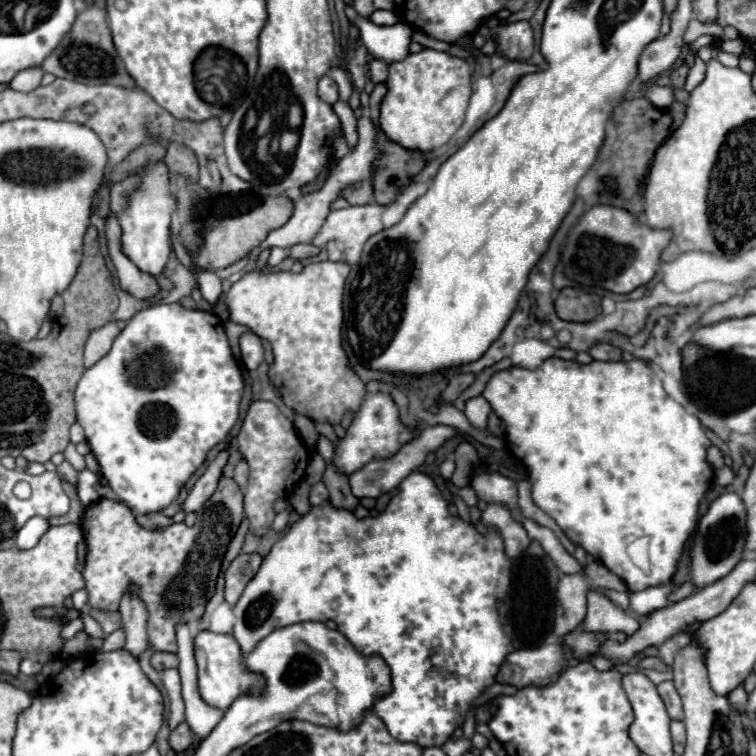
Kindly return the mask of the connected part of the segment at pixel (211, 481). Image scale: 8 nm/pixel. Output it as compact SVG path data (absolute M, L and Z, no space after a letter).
M220 450L218 456L208 464L206 472L196 480L192 492L188 494L186 502L184 502L184 512L194 512L194 510L200 510L202 504L214 494L216 486L218 486L218 480L222 476L222 470L228 462L228 450Z

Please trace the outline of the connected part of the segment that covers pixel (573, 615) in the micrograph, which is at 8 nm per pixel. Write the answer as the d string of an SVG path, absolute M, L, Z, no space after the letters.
M596 560L586 564L582 572L564 574L560 578L558 590L556 590L556 598L558 598L556 624L554 624L556 636L564 636L582 624L586 616L586 594L598 588L628 592L624 582Z

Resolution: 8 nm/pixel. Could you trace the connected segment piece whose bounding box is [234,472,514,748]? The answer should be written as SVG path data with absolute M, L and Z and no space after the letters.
M412 472L408 478L404 478L404 482L400 484L400 492L390 500L386 510L376 518L360 520L354 516L354 512L334 508L332 504L312 506L304 516L300 516L300 520L296 520L286 530L286 534L272 546L272 550L264 556L258 574L248 582L248 586L244 588L244 594L236 602L236 606L234 606L234 616L236 616L234 638L238 640L242 652L248 654L254 650L254 646L256 646L256 642L260 642L260 638L264 638L266 634L270 634L276 628L298 624L298 622L308 622L308 620L316 620L316 622L334 620L338 630L350 640L350 644L362 656L374 656L374 654L382 656L386 660L386 664L390 666L392 690L388 694L376 698L372 710L386 724L392 738L396 738L400 742L412 742L422 748L442 746L452 736L452 732L464 724L466 712L472 710L472 702L474 702L472 700L472 678L496 678L504 658L514 650L510 638L502 630L502 622L500 622L500 614L498 614L498 598L504 598L510 590L512 562L514 560L506 556L502 536L494 526L490 526L488 532L482 534L476 530L474 524L462 520L460 516L448 514L446 500L442 498L434 480L428 474Z

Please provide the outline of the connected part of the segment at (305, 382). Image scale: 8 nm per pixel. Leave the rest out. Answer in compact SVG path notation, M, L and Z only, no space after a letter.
M318 262L308 264L300 274L292 272L248 272L226 294L230 320L254 330L260 338L268 340L274 350L274 364L270 366L272 382L282 390L288 408L316 420L338 424L344 412L356 412L366 394L364 382L350 368L350 360L342 346L342 292L350 266L346 262Z

